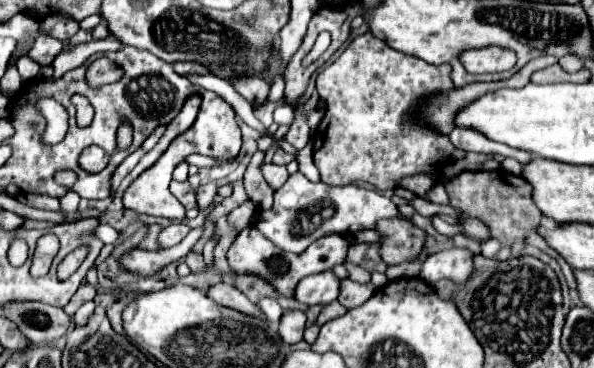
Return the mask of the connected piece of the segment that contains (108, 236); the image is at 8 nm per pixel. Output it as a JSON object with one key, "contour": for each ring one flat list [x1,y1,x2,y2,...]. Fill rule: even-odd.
{"contour":[[99,224,95,230,93,230,93,236,99,238,103,244,115,244,117,238,119,238,119,232,109,226,109,224]]}

